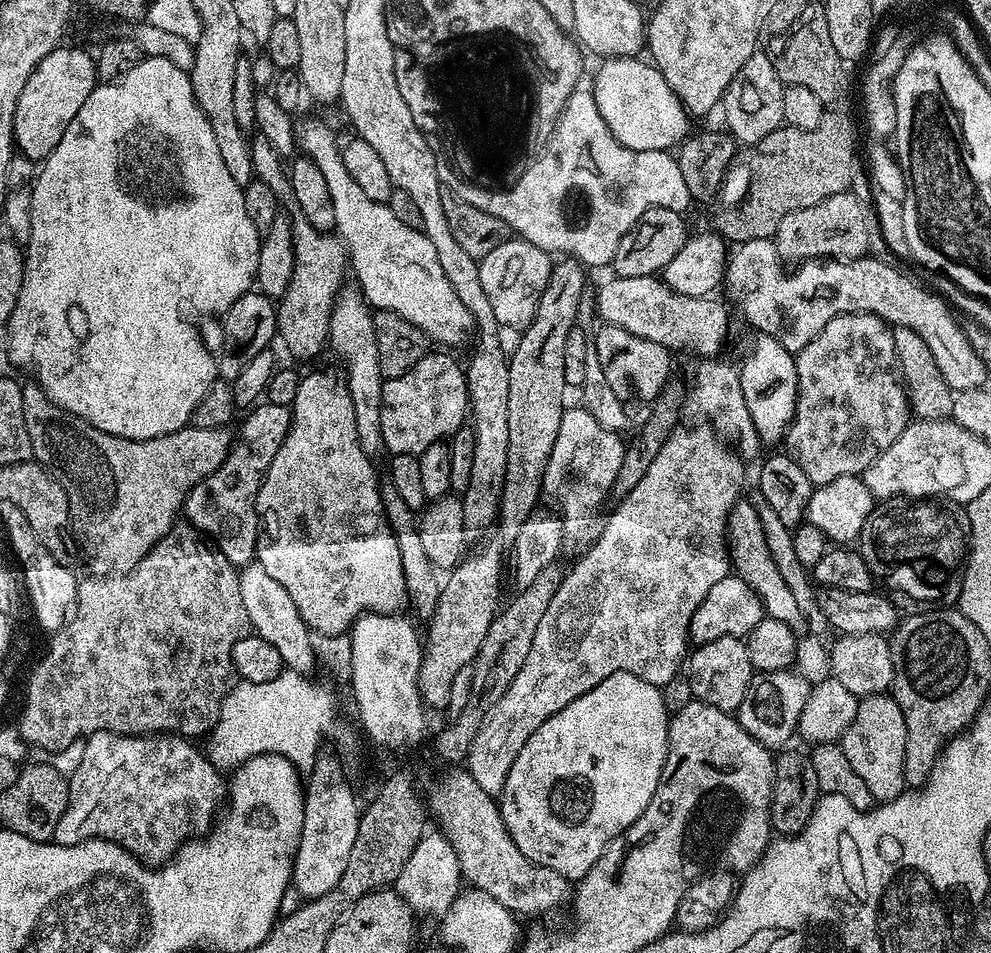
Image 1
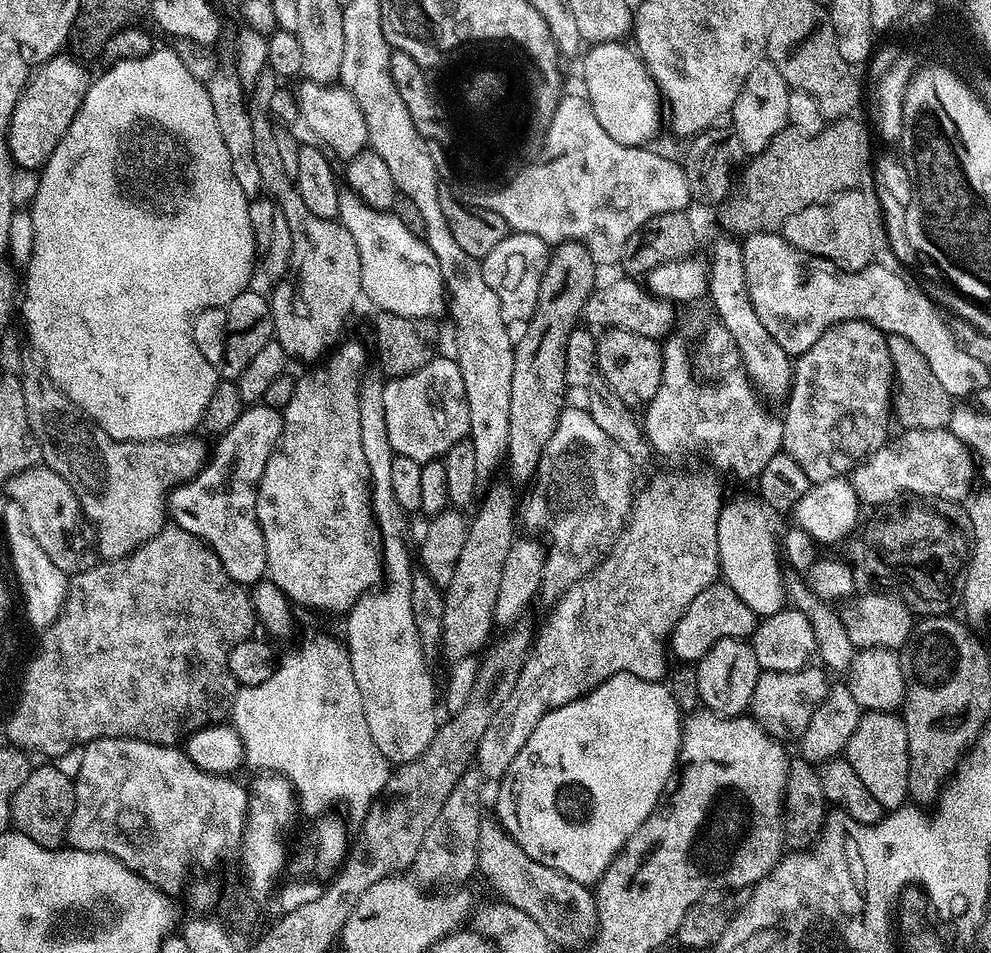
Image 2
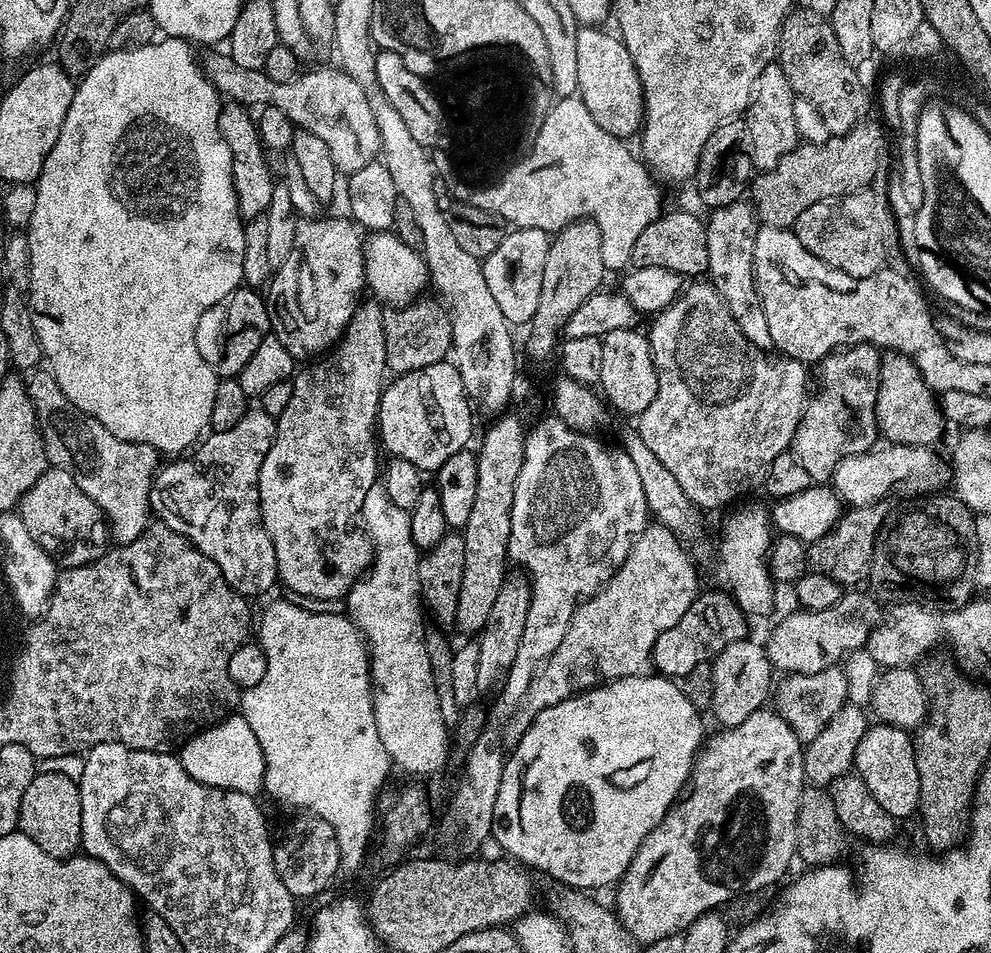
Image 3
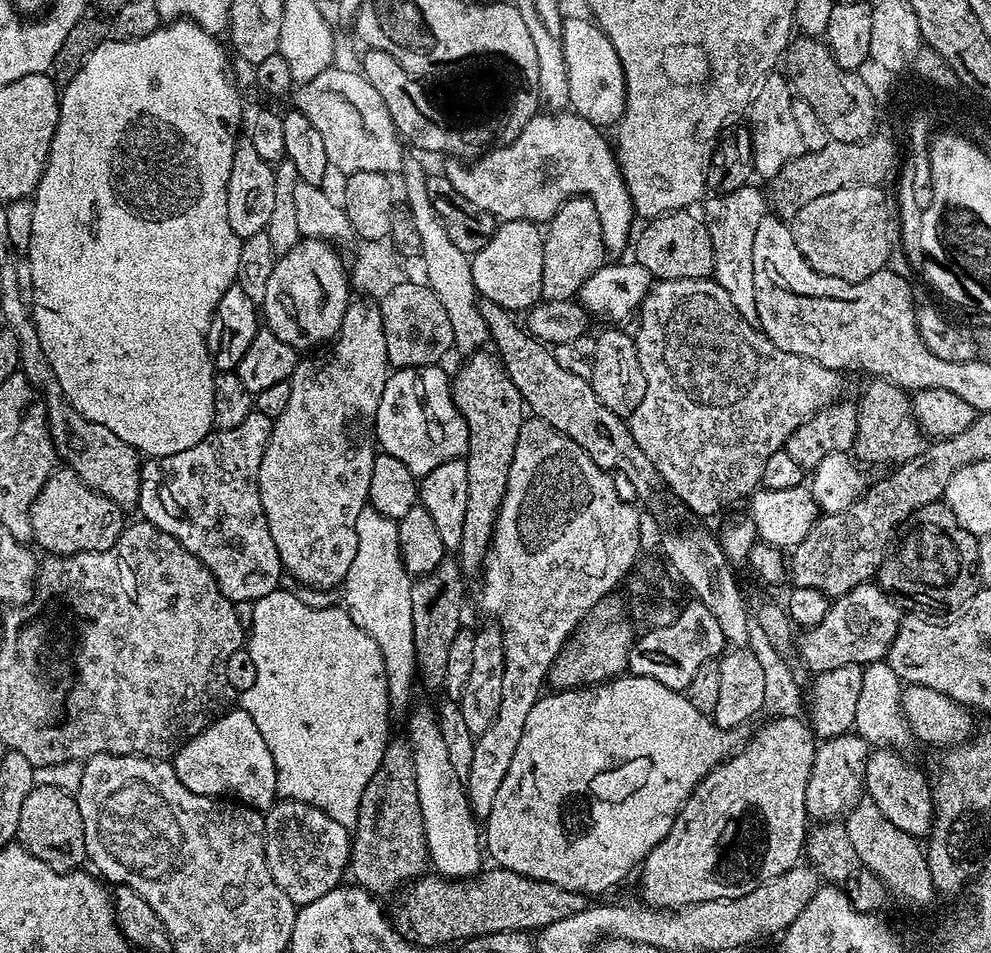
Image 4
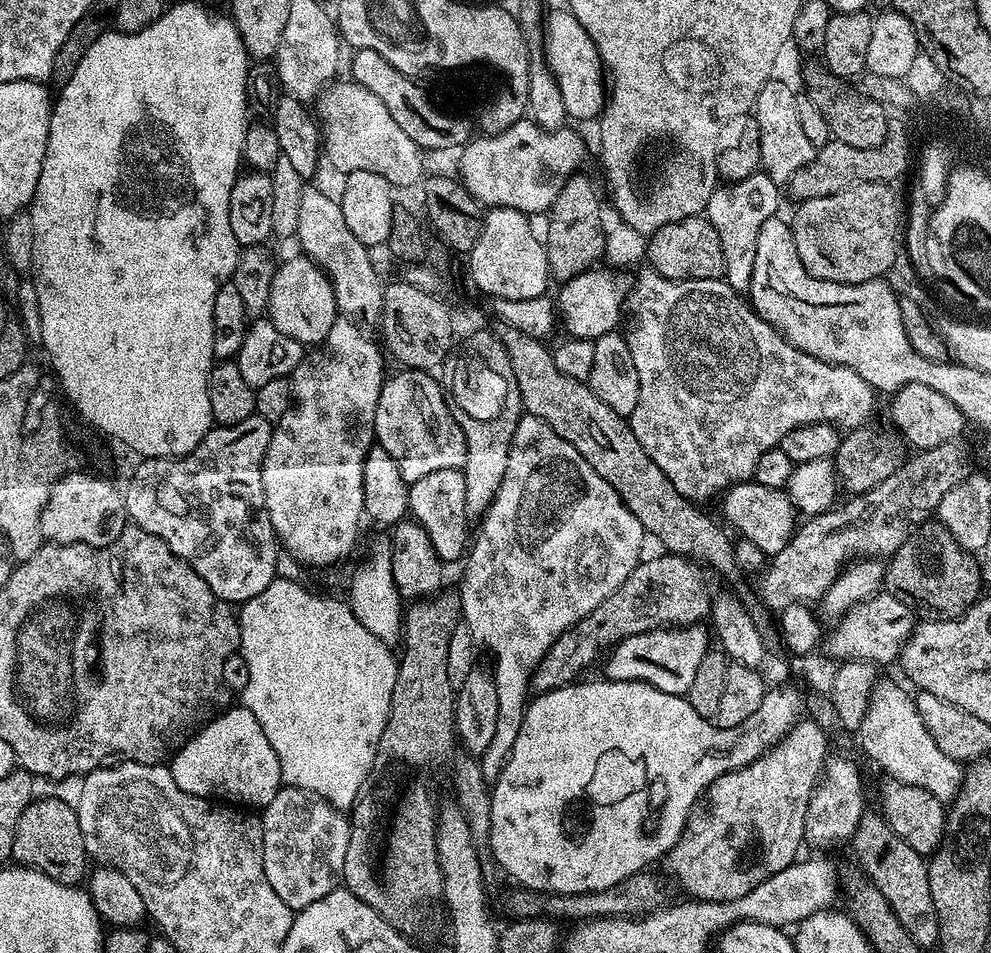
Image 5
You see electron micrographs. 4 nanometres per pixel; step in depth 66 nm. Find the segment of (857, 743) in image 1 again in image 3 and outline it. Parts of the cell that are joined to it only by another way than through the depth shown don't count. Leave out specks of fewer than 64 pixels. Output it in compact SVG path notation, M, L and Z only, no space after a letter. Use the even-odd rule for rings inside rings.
M876 722L869 726L862 734L862 742L858 742L854 772L862 782L866 782L866 790L870 790L870 794L874 794L878 806L882 806L882 810L886 810L886 814L890 814L898 822L904 822L907 816L915 817L917 815L920 807L918 766L914 762L913 737L905 729L896 728L892 724L883 722Z

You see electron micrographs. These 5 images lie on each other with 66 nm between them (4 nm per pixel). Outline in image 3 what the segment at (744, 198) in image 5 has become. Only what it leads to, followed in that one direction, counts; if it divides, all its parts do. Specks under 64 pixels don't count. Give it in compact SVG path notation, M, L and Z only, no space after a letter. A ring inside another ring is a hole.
M741 198L734 201L733 204L711 209L707 215L707 279L712 287L716 289L716 293L726 302L734 322L738 322L742 334L752 343L752 347L761 350L771 349L770 326L766 326L766 314L760 305L760 296L756 293L756 279L752 269L754 238L758 227L756 210L747 199Z

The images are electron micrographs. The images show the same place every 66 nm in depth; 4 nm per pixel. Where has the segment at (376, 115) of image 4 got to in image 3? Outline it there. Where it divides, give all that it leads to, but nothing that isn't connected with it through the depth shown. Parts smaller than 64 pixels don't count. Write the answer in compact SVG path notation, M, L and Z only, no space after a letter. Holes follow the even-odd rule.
M220 50L201 51L198 59L221 97L245 106L278 107L297 129L318 134L318 138L326 142L337 173L351 174L362 170L362 166L373 163L381 155L378 122L374 122L368 92L339 67L316 68L313 72L304 70L290 82L274 82L261 69L246 70L246 66L238 66L227 51L216 51Z

